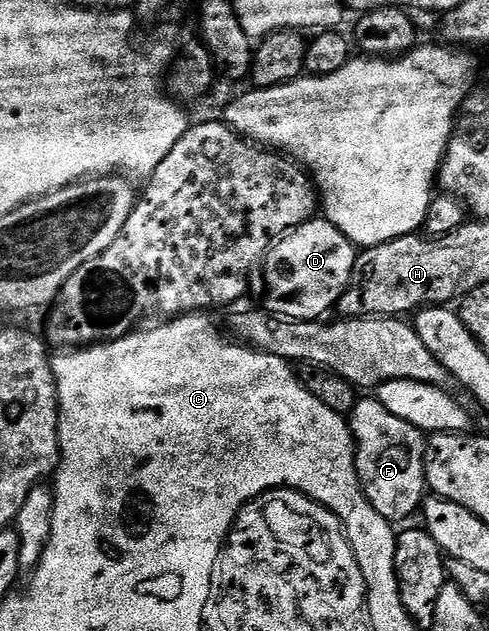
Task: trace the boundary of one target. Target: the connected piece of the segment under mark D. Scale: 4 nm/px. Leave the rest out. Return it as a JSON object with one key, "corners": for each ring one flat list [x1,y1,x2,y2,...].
{"corners":[[318,216,278,239,264,259,266,270,265,309,284,318,312,322,337,307,340,296,350,285,356,247,342,233]]}

